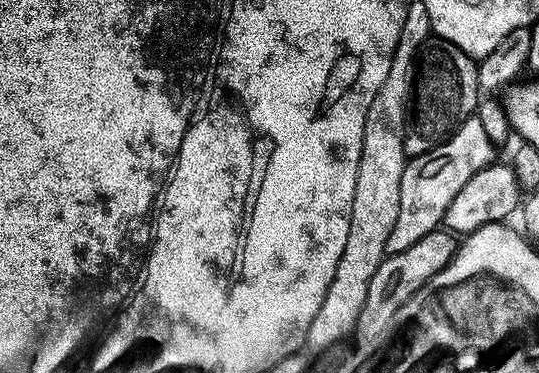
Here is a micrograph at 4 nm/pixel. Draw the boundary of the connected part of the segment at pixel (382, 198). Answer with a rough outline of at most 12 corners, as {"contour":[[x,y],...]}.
{"contour":[[359,160],[347,244],[305,334],[357,327],[399,218],[407,160]]}

